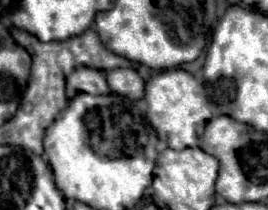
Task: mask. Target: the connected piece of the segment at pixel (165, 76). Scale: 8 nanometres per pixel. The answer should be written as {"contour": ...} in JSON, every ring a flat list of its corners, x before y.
{"contour":[[182,68,162,70,146,82,146,102,150,124,160,140,164,140,174,150,198,146,198,138,202,136,204,126,212,118,210,102,200,80,196,80,190,72]]}

